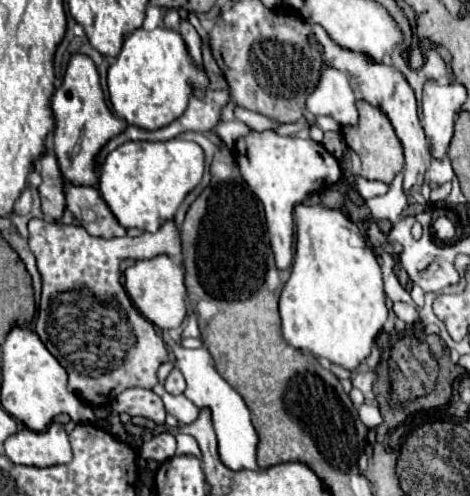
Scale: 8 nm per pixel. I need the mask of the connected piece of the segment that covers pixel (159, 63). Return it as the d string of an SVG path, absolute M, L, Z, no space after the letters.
M138 28L126 36L122 52L108 70L108 92L114 114L144 130L158 130L184 114L194 90L208 90L204 68L194 66L176 30Z

